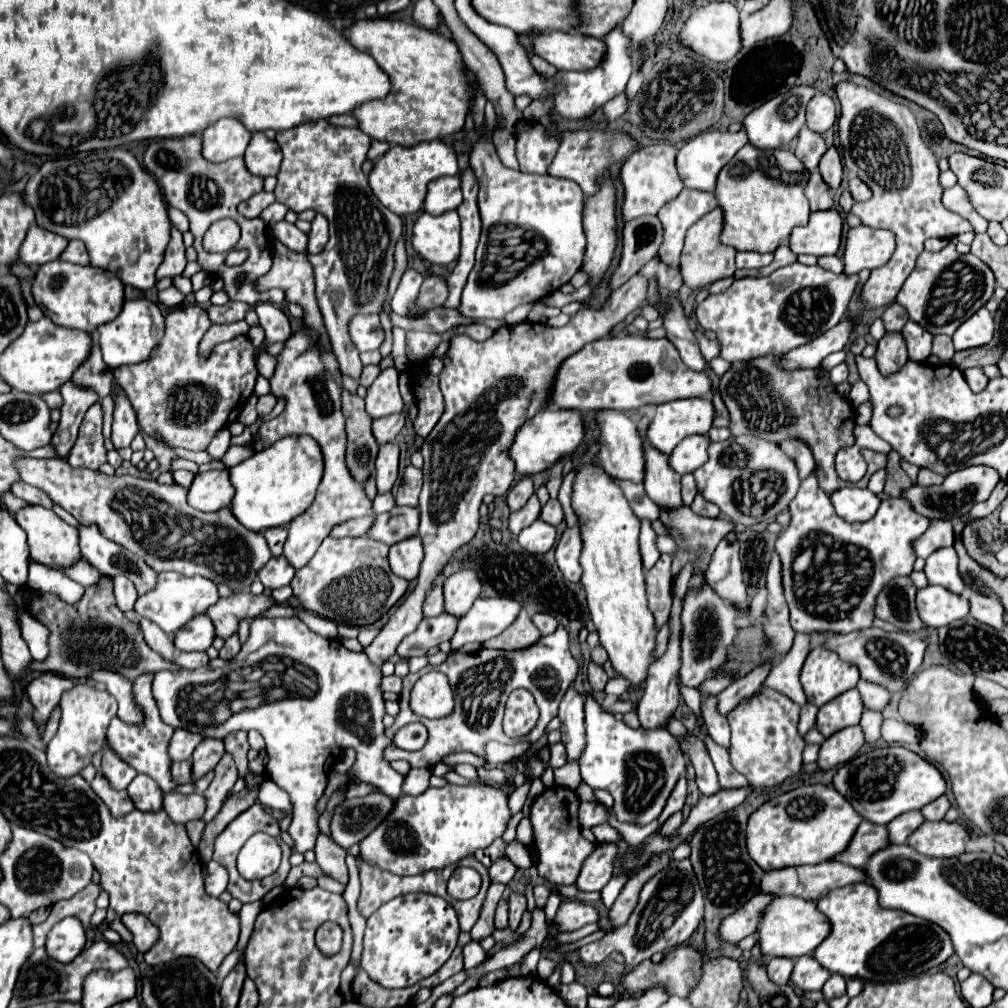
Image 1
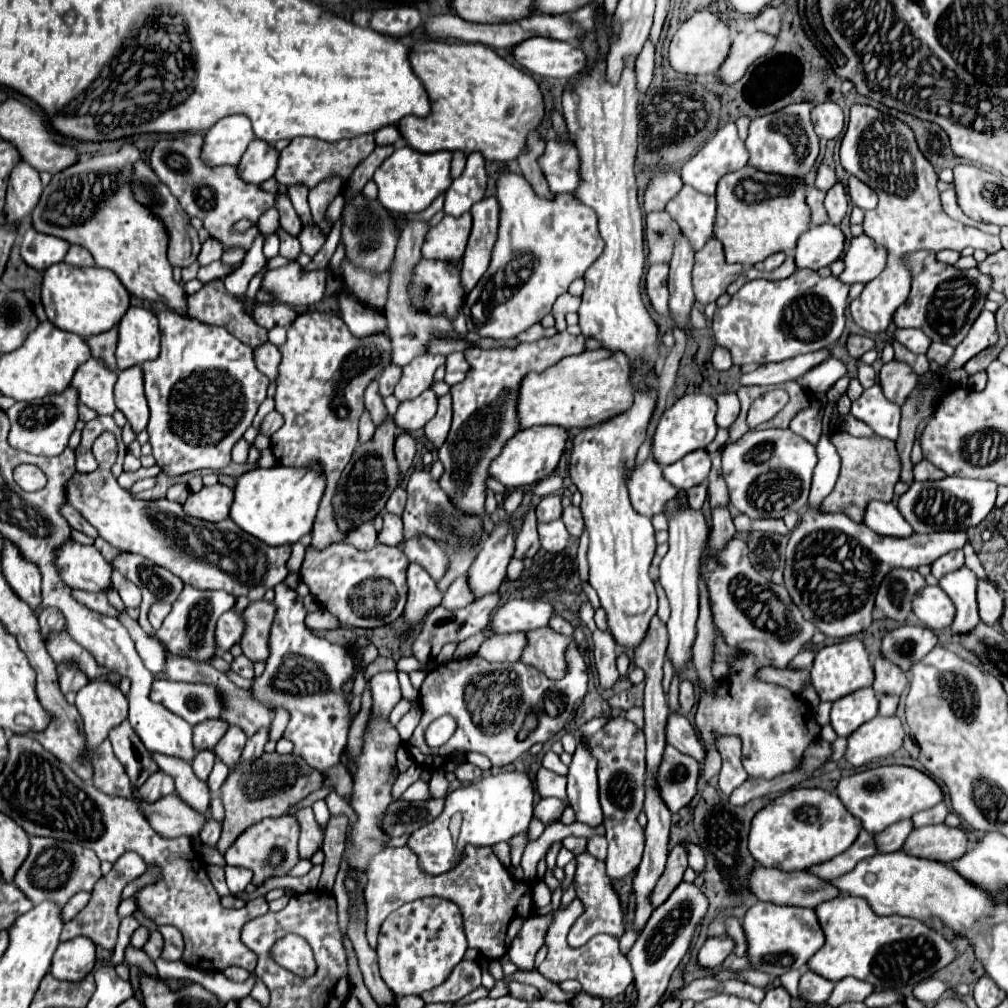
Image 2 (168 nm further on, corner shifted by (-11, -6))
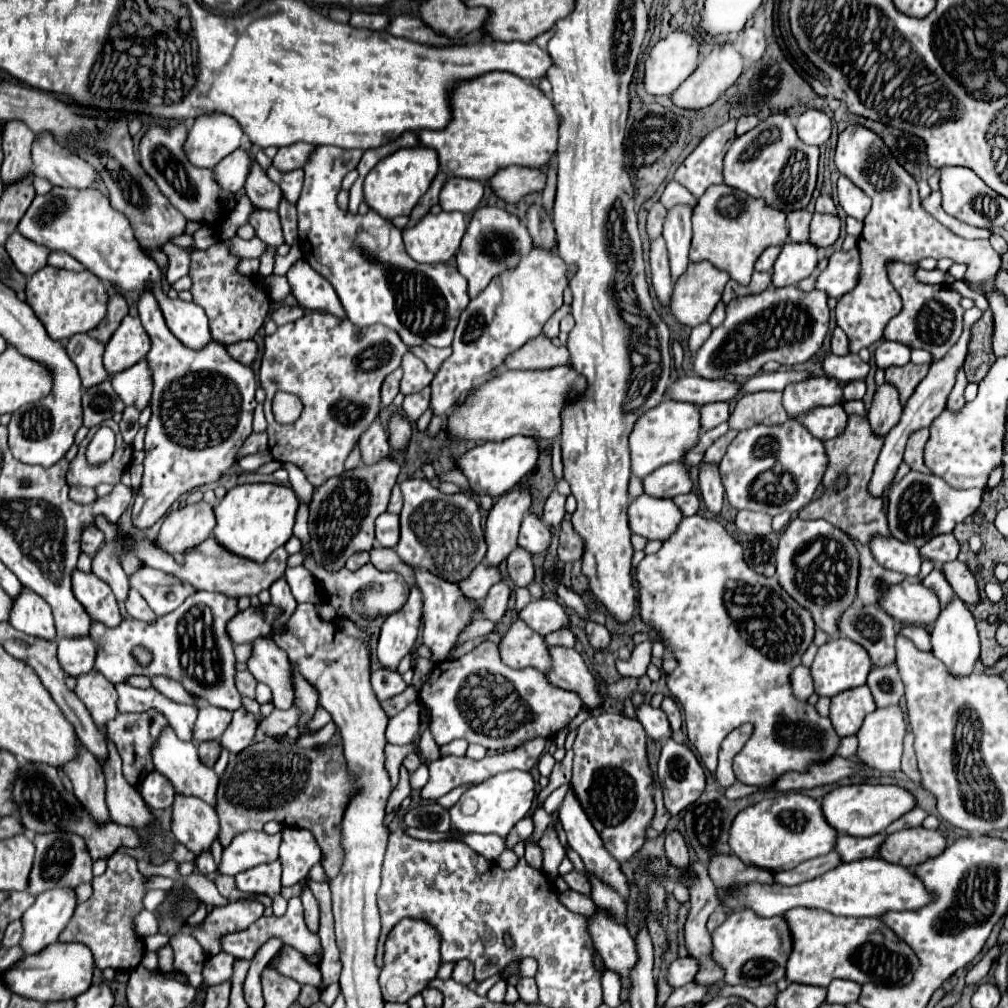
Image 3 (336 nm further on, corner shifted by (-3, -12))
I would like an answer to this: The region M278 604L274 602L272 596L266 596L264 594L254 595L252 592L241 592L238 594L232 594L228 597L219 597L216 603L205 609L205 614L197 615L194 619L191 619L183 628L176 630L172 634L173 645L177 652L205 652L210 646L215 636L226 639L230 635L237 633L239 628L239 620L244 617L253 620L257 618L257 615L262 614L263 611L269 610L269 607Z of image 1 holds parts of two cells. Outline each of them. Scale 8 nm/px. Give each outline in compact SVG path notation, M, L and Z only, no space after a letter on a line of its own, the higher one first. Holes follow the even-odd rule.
M241 592L228 597L219 597L216 603L205 609L205 617L212 620L215 636L226 639L237 633L239 620L244 617L253 620L269 607L278 604L272 596L254 595L252 592Z
M205 614L197 615L183 628L172 634L173 645L177 652L205 652L215 638L215 627Z

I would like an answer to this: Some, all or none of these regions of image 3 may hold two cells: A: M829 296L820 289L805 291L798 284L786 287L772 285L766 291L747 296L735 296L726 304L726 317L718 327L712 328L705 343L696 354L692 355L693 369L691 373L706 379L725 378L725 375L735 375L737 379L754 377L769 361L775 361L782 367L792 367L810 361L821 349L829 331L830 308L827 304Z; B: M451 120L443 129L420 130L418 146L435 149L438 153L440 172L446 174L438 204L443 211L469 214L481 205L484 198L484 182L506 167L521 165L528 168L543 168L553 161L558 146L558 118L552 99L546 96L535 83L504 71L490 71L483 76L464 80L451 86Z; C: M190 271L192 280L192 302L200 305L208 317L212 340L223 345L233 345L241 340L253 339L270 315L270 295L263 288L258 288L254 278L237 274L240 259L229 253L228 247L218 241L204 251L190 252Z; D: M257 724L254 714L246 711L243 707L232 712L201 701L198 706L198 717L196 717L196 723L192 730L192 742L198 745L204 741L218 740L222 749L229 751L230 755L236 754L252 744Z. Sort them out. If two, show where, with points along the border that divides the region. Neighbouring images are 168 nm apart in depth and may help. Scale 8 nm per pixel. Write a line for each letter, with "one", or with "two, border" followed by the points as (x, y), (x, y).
A: one
B: two, border (447, 179), (451, 176), (461, 176), (475, 178), (483, 182)
C: one
D: two, border (232, 712), (230, 723), (218, 740)

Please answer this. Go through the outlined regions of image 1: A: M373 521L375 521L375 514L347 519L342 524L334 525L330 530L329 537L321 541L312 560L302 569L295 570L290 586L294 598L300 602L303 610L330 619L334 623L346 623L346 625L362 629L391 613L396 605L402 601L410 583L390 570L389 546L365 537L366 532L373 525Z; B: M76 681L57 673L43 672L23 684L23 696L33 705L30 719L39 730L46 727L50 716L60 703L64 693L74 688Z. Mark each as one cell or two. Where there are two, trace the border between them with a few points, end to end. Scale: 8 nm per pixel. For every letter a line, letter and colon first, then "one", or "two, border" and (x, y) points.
A: two, border (329, 536), (347, 535), (364, 536)
B: one

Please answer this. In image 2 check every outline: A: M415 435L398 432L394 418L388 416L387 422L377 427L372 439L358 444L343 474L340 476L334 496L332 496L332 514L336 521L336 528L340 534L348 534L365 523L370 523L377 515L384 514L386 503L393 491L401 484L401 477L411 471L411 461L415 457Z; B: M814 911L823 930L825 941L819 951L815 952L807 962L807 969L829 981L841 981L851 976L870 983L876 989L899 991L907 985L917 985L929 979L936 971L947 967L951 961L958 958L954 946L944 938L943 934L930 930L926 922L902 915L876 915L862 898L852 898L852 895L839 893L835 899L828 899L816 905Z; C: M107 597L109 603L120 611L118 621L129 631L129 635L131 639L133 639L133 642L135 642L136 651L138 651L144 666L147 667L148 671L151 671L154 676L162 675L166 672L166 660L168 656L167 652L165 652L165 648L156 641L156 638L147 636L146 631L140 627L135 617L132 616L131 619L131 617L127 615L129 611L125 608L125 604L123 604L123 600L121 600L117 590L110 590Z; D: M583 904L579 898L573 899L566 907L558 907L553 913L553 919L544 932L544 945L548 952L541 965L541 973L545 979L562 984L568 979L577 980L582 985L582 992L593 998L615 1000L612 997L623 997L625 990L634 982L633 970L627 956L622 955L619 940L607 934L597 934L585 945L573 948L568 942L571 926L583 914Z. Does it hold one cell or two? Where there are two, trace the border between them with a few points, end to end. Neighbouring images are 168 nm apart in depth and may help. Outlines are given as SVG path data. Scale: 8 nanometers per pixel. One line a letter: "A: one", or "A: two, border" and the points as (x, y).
A: two, border (398, 432), (393, 442), (393, 452), (401, 476)
B: one
C: one
D: one

